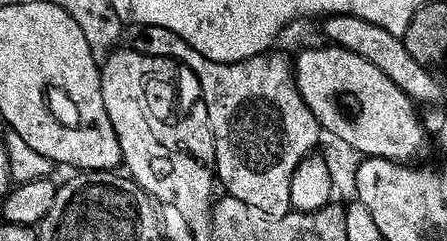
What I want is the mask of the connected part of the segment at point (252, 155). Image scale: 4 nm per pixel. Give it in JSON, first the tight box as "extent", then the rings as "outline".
{"extent":[131,25,322,217],"outline":[[[142,25],[131,30],[131,48],[151,57],[163,57],[184,64],[196,76],[200,84],[199,100],[204,101],[213,131],[213,151],[215,153],[215,176],[224,180],[223,192],[234,199],[242,199],[242,203],[250,203],[250,207],[258,207],[268,217],[281,217],[293,212],[290,203],[290,179],[303,157],[309,156],[312,149],[322,138],[322,130],[318,119],[314,119],[314,111],[306,107],[302,95],[296,86],[296,74],[291,60],[288,61],[277,51],[259,53],[250,59],[242,59],[234,63],[218,63],[214,59],[206,59],[190,43],[186,43],[174,31],[166,31],[166,27]]]}

